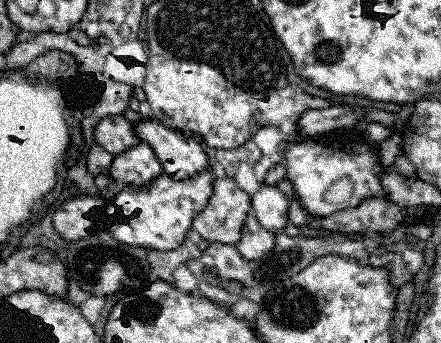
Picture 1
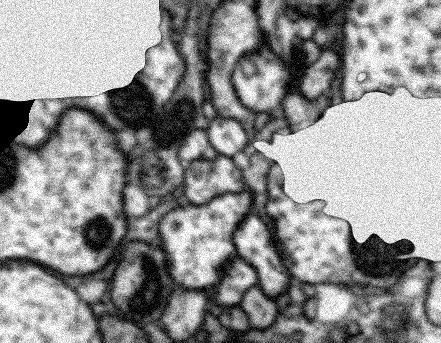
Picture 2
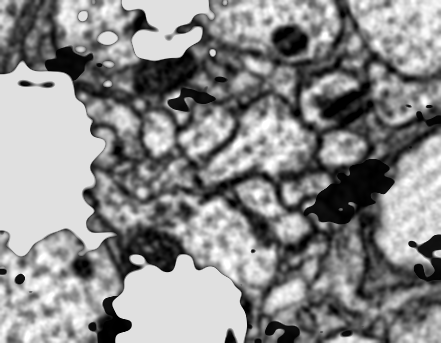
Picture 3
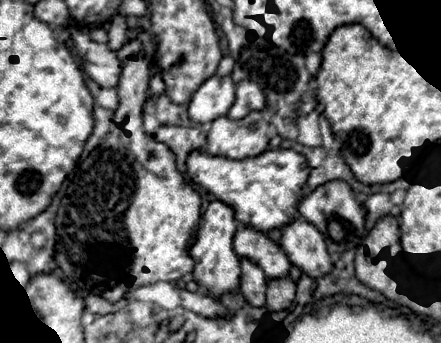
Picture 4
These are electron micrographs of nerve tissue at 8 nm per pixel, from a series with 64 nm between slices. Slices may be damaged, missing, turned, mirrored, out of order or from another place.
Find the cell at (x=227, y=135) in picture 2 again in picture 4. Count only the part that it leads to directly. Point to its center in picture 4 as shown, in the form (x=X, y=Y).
(x=211, y=98)

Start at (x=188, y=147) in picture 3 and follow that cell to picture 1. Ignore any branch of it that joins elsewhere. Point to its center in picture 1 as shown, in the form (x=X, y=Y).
(x=221, y=222)

